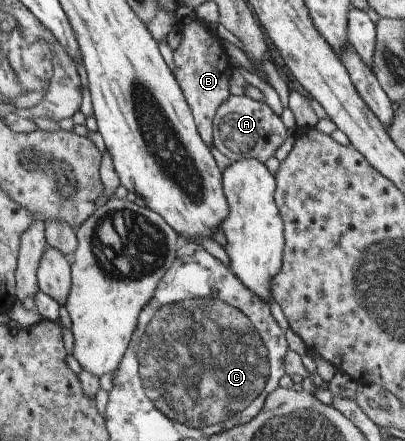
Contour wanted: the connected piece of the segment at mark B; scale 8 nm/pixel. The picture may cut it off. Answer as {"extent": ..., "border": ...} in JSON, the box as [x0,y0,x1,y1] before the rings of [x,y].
{"extent":[172,18,233,146],"border":[[[195,18],[191,23],[179,24],[183,34],[179,48],[174,51],[174,68],[172,70],[185,101],[192,111],[194,122],[201,141],[207,146],[213,145],[212,123],[219,106],[231,95],[229,81],[233,76],[233,65],[224,52],[221,38],[217,32],[211,32],[203,22]]]}

